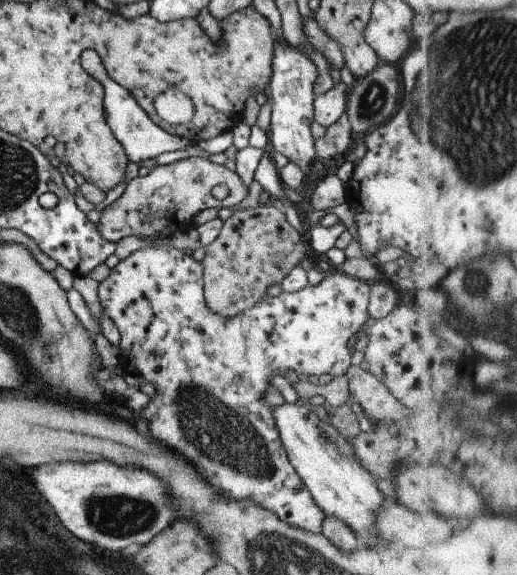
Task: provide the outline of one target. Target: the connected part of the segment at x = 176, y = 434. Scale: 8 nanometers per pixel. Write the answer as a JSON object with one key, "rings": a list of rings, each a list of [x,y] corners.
{"rings":[[[169,246],[149,247],[134,252],[129,257],[120,260],[118,265],[110,269],[109,276],[98,283],[98,297],[102,305],[102,311],[111,319],[120,333],[118,365],[125,373],[140,374],[145,377],[147,382],[156,385],[157,392],[155,397],[150,399],[148,405],[141,412],[141,416],[148,421],[150,435],[153,435],[155,439],[161,439],[162,444],[165,444],[168,449],[171,448],[175,453],[179,452],[184,459],[187,458],[192,465],[195,464],[198,467],[198,472],[201,472],[202,476],[211,485],[214,485],[214,488],[217,488],[221,495],[235,500],[249,498],[256,504],[272,511],[284,522],[312,531],[313,533],[322,531],[325,515],[323,510],[313,501],[303,480],[299,477],[293,465],[291,465],[272,416],[272,407],[269,407],[262,395],[265,391],[268,391],[269,377],[281,374],[283,371],[287,371],[287,369],[291,369],[291,371],[295,371],[297,374],[303,373],[303,375],[308,375],[308,377],[311,377],[311,375],[321,377],[325,374],[332,378],[345,376],[347,369],[351,365],[351,355],[354,352],[353,342],[366,329],[365,323],[371,317],[368,314],[369,296],[369,283],[355,279],[338,268],[334,268],[333,271],[326,274],[317,286],[307,285],[301,291],[296,291],[292,294],[282,291],[277,297],[273,298],[265,295],[257,303],[235,317],[222,318],[220,315],[214,314],[205,303],[204,271],[202,265],[191,256],[185,255],[181,250]]]}

